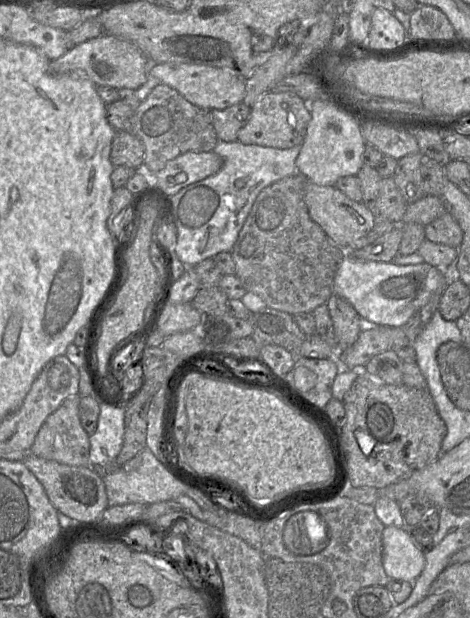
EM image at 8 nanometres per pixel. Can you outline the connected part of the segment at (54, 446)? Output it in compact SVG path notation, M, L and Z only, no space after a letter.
M74 394L66 398L61 405L45 420L30 449L31 454L70 466L90 466L89 435L81 425L79 402L81 396Z

